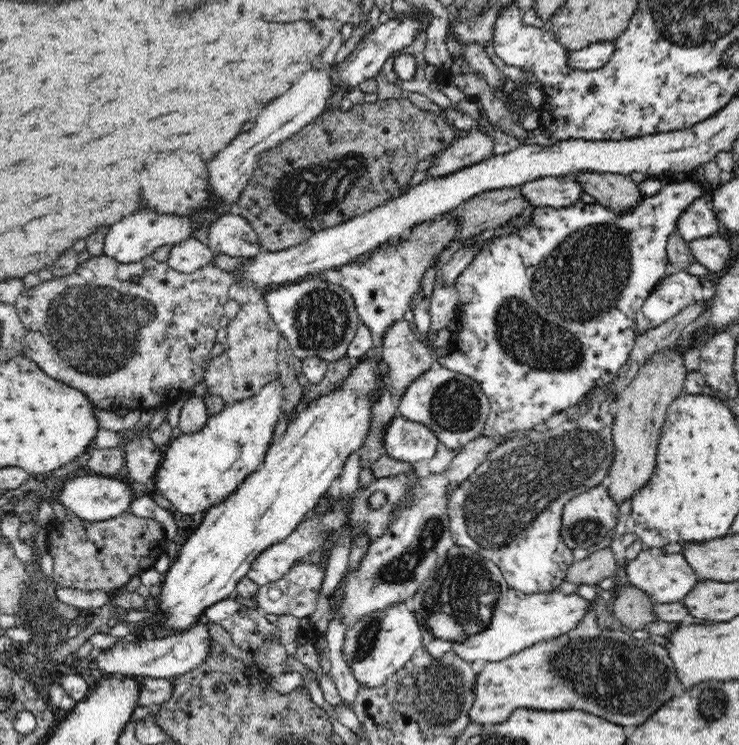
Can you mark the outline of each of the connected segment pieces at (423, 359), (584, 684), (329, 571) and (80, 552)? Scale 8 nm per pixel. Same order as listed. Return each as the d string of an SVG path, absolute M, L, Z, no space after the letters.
M408 317L393 322L384 331L379 350L374 351L387 364L388 382L401 396L415 378L435 367L434 353L416 336Z
M588 613L572 630L556 638L536 642L505 660L486 661L472 684L474 706L468 719L470 723L488 726L504 722L510 712L520 708L575 709L614 725L638 726L670 700L676 686L676 670L665 646L638 640L629 631L602 629Z
M344 528L327 560L327 567L323 572L323 579L318 589L319 596L329 597L337 587L341 576L349 569L350 552L349 528Z
M128 510L118 516L101 521L86 521L68 512L62 523L54 522L50 526L50 554L53 558L51 580L54 585L72 587L83 591L102 590L112 594L130 578L140 575L165 552L165 531L160 522L153 518L134 516Z

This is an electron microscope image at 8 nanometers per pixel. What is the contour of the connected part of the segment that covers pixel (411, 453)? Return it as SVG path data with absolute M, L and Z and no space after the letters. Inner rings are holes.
M401 415L387 420L383 432L386 455L402 462L418 462L432 458L436 453L437 438L434 433L419 422L410 422Z

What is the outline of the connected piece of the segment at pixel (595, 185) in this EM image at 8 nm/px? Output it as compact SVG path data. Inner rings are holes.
M578 172L568 176L580 185L586 200L602 204L614 212L630 210L640 198L644 198L629 175Z

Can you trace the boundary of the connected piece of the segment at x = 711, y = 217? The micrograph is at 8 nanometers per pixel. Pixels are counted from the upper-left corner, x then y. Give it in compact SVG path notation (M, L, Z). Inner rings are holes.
M696 198L686 211L682 211L676 223L676 232L682 240L692 242L718 233L719 224L714 210L710 210L707 204L704 198Z

